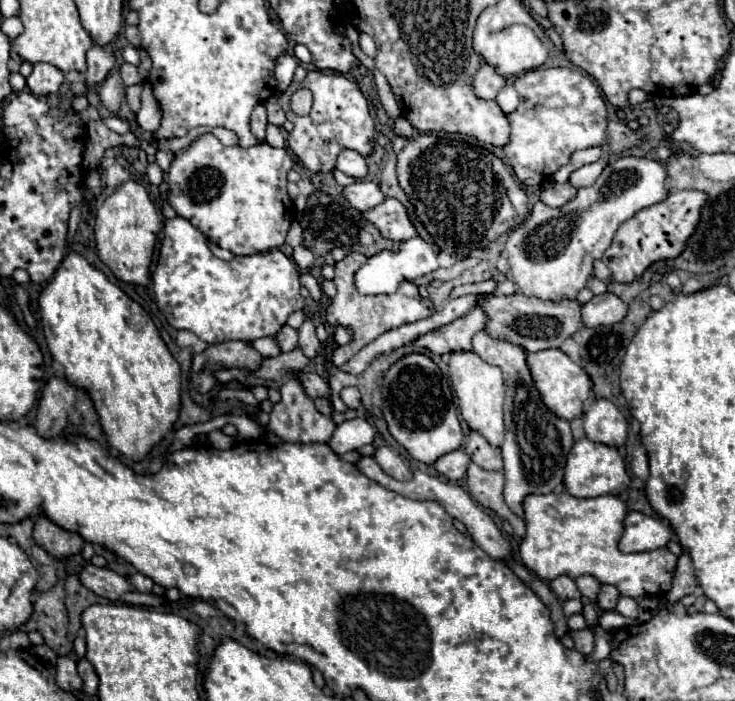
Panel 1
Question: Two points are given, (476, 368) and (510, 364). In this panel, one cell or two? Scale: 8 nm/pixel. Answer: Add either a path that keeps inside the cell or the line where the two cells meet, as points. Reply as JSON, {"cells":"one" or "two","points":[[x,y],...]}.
{"cells":"two","points":[[472,349],[485,362],[497,365],[502,372],[506,388],[504,411],[504,427],[506,432],[501,446]]}

